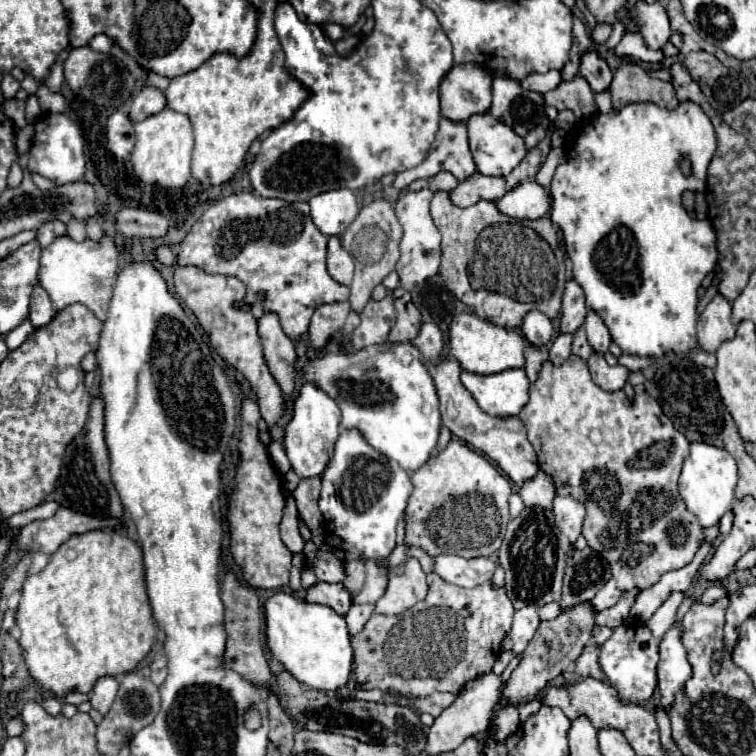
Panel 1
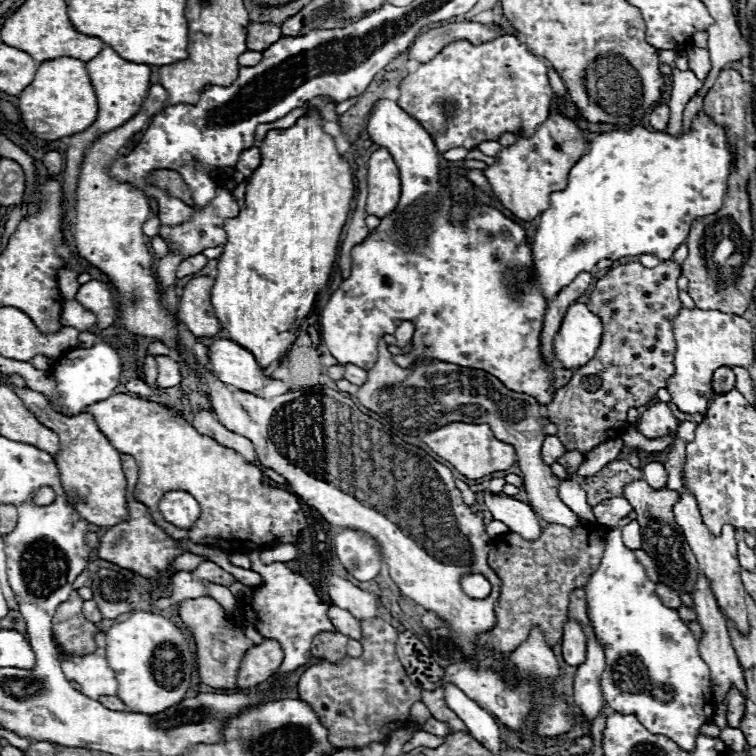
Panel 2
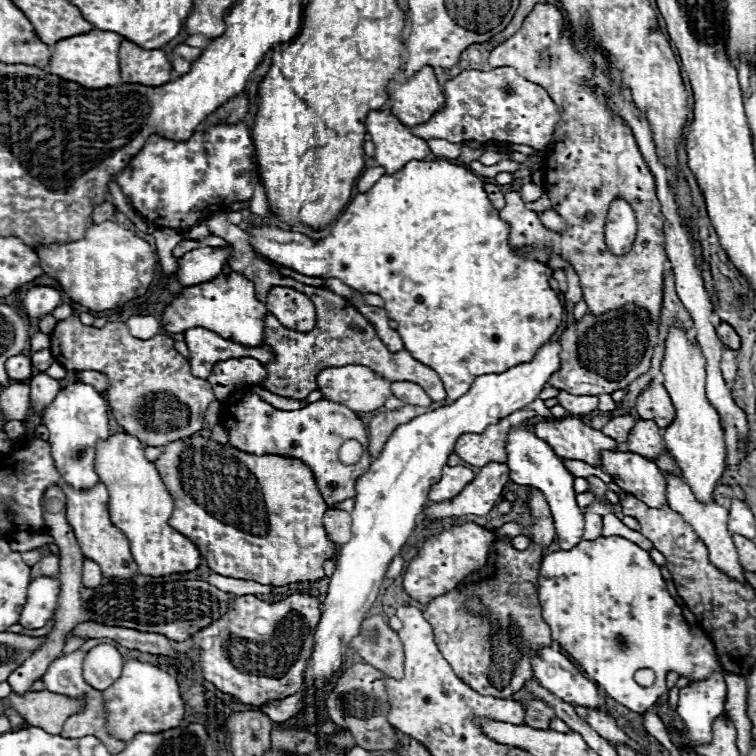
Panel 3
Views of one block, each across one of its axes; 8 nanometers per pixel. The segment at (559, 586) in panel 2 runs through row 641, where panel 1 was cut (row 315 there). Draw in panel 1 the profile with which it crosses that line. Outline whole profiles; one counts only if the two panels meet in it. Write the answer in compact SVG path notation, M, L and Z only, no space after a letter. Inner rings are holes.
M448 192L434 194L432 218L442 234L440 278L474 314L502 328L518 328L530 310L540 310L552 320L558 318L566 276L550 218L516 220L498 212L492 202L458 208L450 202Z

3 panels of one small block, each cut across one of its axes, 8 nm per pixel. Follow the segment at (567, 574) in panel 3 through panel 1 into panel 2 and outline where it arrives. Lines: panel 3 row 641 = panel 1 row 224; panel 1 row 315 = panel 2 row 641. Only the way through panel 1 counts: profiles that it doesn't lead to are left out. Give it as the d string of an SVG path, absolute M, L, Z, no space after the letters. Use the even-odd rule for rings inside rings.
M620 528L610 530L604 556L594 574L588 578L584 592L588 602L590 626L596 632L596 638L600 640L606 654L606 670L600 680L606 704L620 714L636 716L638 722L646 726L652 734L668 736L682 750L694 750L700 726L710 722L714 714L710 672L700 658L698 642L694 640L690 628L684 624L684 620L680 620L674 608L662 604L662 600L656 596L656 582L648 578L644 566L634 556L634 550L622 544Z

